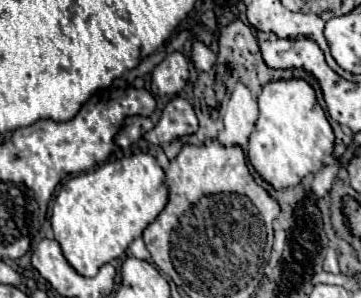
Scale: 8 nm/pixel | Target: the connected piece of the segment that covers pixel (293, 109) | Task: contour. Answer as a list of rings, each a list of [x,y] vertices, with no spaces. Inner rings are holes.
[[[300,79],[266,83],[258,97],[260,115],[250,135],[248,157],[262,181],[276,191],[296,187],[302,177],[314,175],[324,167],[324,157],[334,151],[334,131],[316,103],[314,89]]]

